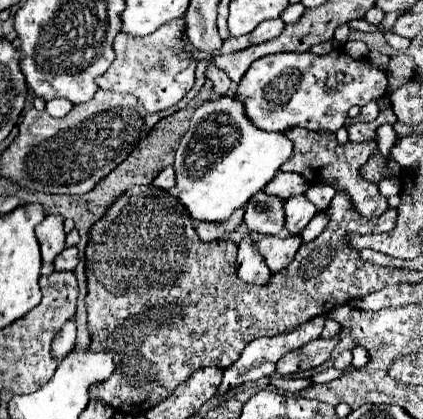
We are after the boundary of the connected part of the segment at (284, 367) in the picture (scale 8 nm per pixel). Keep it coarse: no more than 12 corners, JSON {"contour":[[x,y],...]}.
{"contour":[[340,333],[286,353],[278,373],[292,375],[330,359]]}

